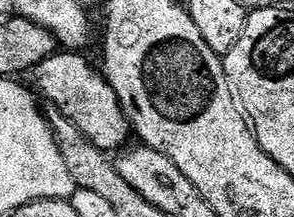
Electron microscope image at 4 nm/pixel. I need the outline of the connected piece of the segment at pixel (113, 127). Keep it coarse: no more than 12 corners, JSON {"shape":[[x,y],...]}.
{"shape":[[79,52],[33,71],[97,149],[122,151],[133,127],[102,73]]}

